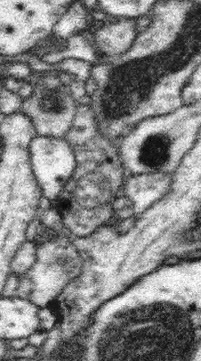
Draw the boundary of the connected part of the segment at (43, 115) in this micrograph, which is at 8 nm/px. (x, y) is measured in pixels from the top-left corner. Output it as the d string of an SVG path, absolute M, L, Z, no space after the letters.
M44 72L32 80L32 95L23 99L18 112L32 120L38 134L64 138L78 106L69 86L56 73Z

